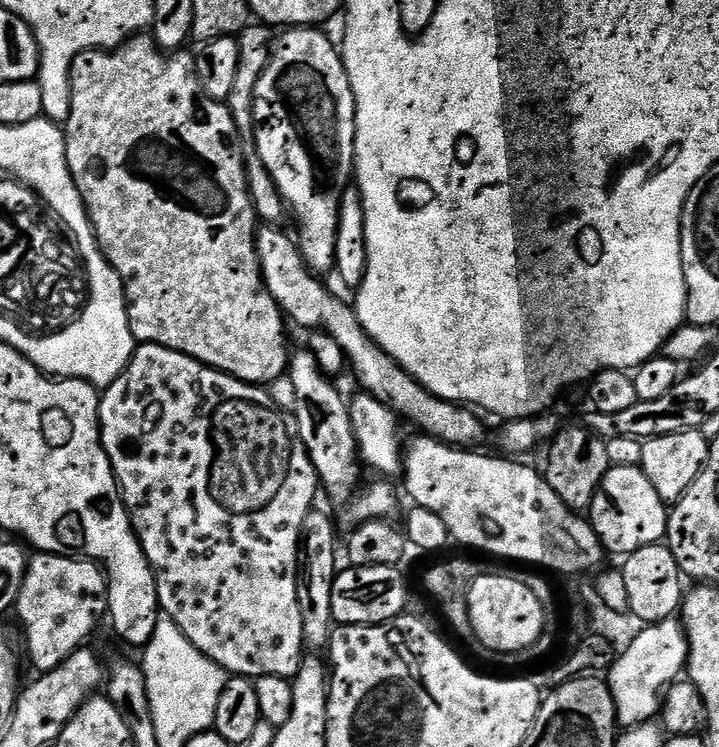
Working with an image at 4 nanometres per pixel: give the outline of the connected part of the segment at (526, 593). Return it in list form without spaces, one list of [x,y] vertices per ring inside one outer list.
[[[480,576],[473,579],[468,591],[468,617],[472,623],[472,636],[480,639],[484,648],[492,652],[520,652],[537,643],[544,633],[545,614],[542,610],[542,602],[534,598],[534,590],[524,584],[523,579],[515,580],[512,576]]]

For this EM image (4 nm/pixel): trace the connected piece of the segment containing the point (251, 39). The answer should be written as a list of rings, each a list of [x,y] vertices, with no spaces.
[[[263,22],[249,23],[248,27],[240,32],[238,37],[238,74],[234,77],[234,86],[230,90],[230,98],[226,101],[228,109],[232,111],[234,122],[238,126],[248,189],[252,195],[252,205],[257,217],[268,226],[276,226],[281,223],[280,219],[283,218],[284,212],[286,216],[286,205],[284,199],[280,197],[280,191],[270,174],[270,170],[266,170],[262,158],[256,153],[256,123],[254,122],[252,107],[254,106],[254,86],[258,82],[262,70],[266,70],[268,58],[272,51],[274,43],[274,32],[273,36],[272,32],[273,29]]]

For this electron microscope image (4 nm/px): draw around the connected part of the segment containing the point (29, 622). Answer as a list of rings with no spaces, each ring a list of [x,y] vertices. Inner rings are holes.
[[[36,552],[35,554],[29,555],[28,557],[28,569],[24,572],[24,577],[22,578],[22,584],[18,590],[18,598],[16,599],[14,605],[14,613],[20,619],[20,624],[24,627],[24,640],[28,643],[28,656],[32,659],[32,664],[37,669],[37,673],[43,674],[46,672],[53,672],[56,667],[62,662],[66,662],[70,658],[70,654],[74,654],[79,650],[79,648],[85,647],[88,635],[96,628],[96,623],[99,622],[100,616],[105,615],[106,609],[108,607],[108,578],[104,574],[103,568],[94,560],[89,560],[87,558],[77,558],[72,554],[61,554],[59,552]]]

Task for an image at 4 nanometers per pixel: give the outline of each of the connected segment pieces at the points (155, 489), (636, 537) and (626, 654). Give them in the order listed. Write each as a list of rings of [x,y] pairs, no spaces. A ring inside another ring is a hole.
[[[140,344],[136,351],[133,352],[132,359],[128,361],[119,378],[110,387],[103,389],[100,397],[100,441],[112,463],[112,469],[116,475],[116,483],[120,486],[120,495],[124,498],[124,505],[128,511],[132,529],[136,531],[136,536],[140,539],[142,550],[152,567],[163,615],[167,619],[173,620],[182,630],[182,634],[186,634],[186,638],[190,638],[190,642],[194,642],[194,646],[198,646],[198,650],[202,650],[202,654],[206,654],[218,666],[222,666],[225,673],[249,678],[258,676],[287,676],[291,678],[295,676],[300,668],[300,662],[306,654],[304,635],[302,634],[302,610],[298,606],[298,594],[296,593],[296,570],[300,555],[300,531],[302,530],[302,522],[306,514],[313,511],[315,504],[312,503],[316,500],[316,488],[318,492],[318,477],[316,475],[316,468],[308,456],[306,446],[302,442],[300,435],[296,432],[293,417],[287,411],[281,411],[277,408],[273,404],[271,391],[265,390],[263,387],[235,380],[234,377],[227,376],[225,372],[220,372],[216,368],[206,366],[178,350],[170,350],[166,346],[158,346],[157,344]]]
[[[609,467],[592,499],[590,523],[605,553],[613,552],[617,558],[623,558],[642,546],[659,544],[667,537],[669,511],[669,505],[658,498],[658,490],[650,486],[650,478],[646,478],[640,467]]]
[[[679,619],[664,620],[660,624],[645,626],[638,638],[630,646],[626,647],[613,659],[611,668],[606,672],[606,683],[610,694],[614,698],[616,707],[616,722],[621,729],[636,728],[640,724],[647,724],[653,719],[652,716],[661,711],[662,693],[668,685],[681,679],[686,668],[686,637],[683,623]]]

